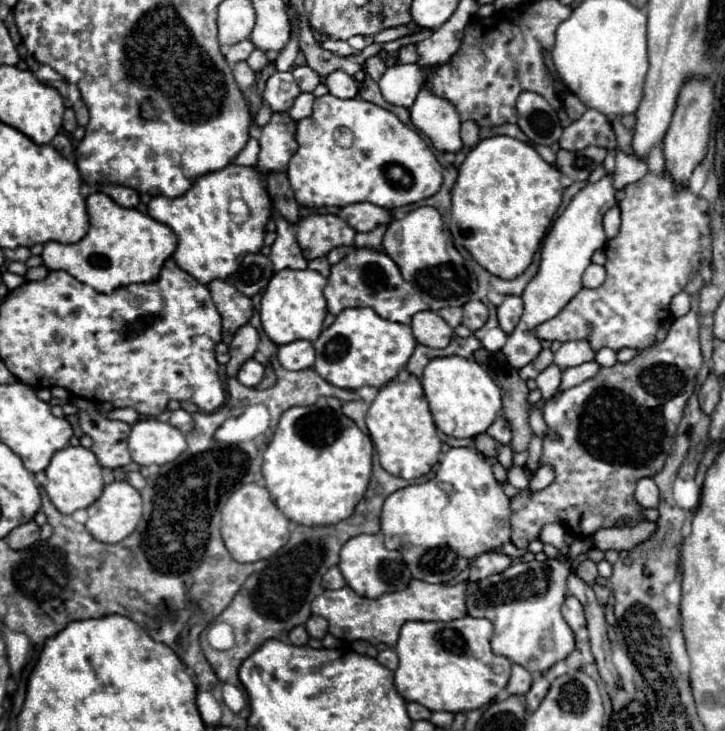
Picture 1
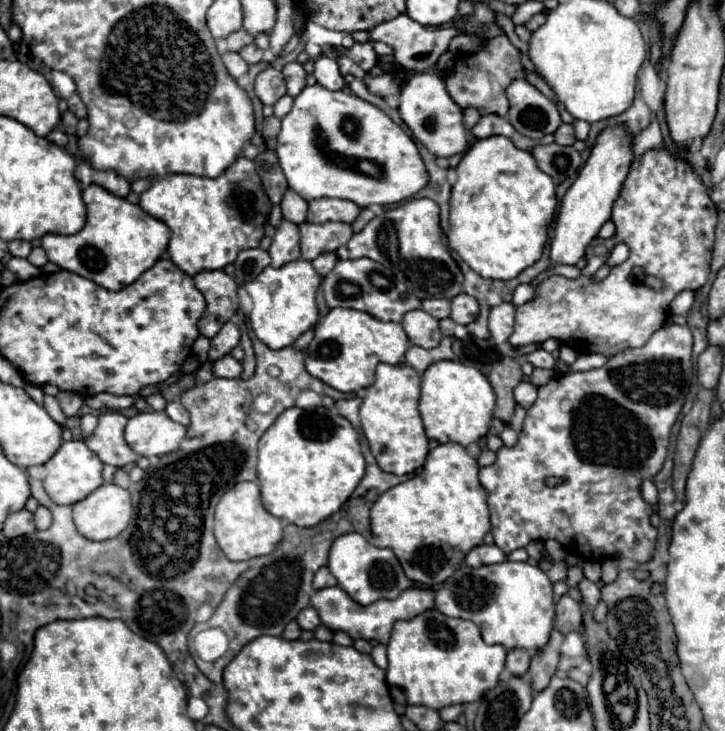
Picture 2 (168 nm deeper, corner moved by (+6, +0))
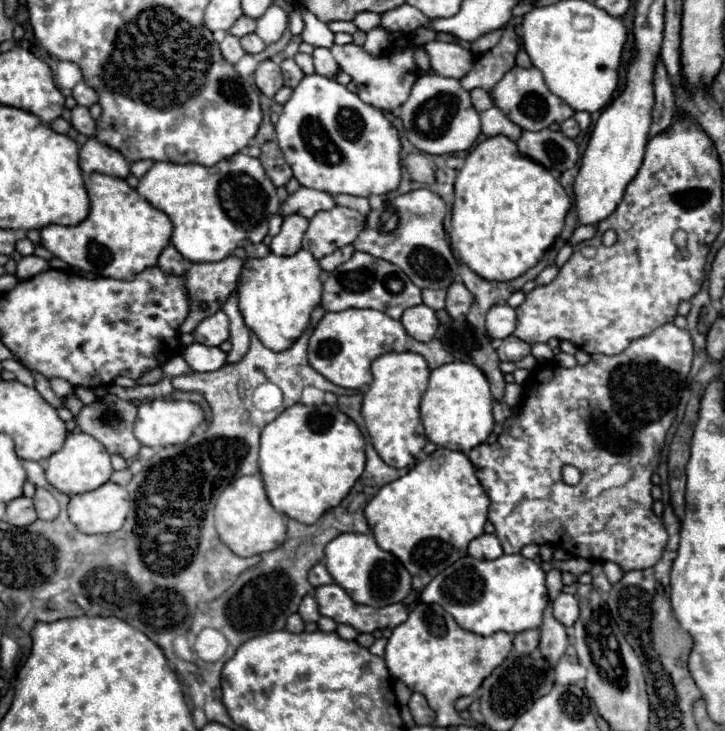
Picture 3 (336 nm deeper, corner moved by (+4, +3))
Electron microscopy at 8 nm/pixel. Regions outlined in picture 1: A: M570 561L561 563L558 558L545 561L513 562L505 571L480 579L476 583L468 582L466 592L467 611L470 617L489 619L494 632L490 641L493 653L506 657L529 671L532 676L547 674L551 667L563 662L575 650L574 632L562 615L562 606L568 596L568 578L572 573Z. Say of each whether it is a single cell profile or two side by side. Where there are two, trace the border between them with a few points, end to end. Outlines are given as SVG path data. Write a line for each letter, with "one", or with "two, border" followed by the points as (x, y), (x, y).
A: one

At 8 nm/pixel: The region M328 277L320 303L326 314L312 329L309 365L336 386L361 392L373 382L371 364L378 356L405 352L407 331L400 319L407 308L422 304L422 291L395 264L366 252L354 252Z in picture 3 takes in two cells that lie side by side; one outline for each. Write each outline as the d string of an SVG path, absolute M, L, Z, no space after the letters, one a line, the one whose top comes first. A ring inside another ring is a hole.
M354 252L344 264L330 272L328 277L322 283L320 303L325 312L337 312L347 308L373 309L383 311L391 318L401 319L407 308L422 304L422 291L413 284L409 276L404 275L395 264L366 252Z
M347 308L326 312L312 329L308 343L309 365L329 382L342 388L363 391L373 382L371 364L378 356L391 352L405 352L407 331L400 319L373 309Z

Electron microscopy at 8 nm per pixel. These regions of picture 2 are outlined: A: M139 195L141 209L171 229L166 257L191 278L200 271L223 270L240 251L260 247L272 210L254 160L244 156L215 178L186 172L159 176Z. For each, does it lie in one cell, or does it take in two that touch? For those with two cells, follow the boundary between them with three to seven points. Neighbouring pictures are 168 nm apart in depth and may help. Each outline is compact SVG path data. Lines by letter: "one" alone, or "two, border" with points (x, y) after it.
A: one

